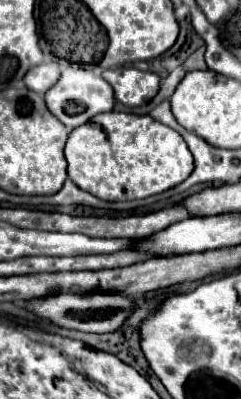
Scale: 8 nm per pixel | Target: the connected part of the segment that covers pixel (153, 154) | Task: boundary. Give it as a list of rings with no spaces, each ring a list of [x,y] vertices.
[[[120,111],[94,115],[94,119],[76,127],[68,137],[64,155],[68,177],[80,189],[104,201],[132,201],[158,195],[180,185],[194,171],[192,153],[180,133],[150,115]]]

